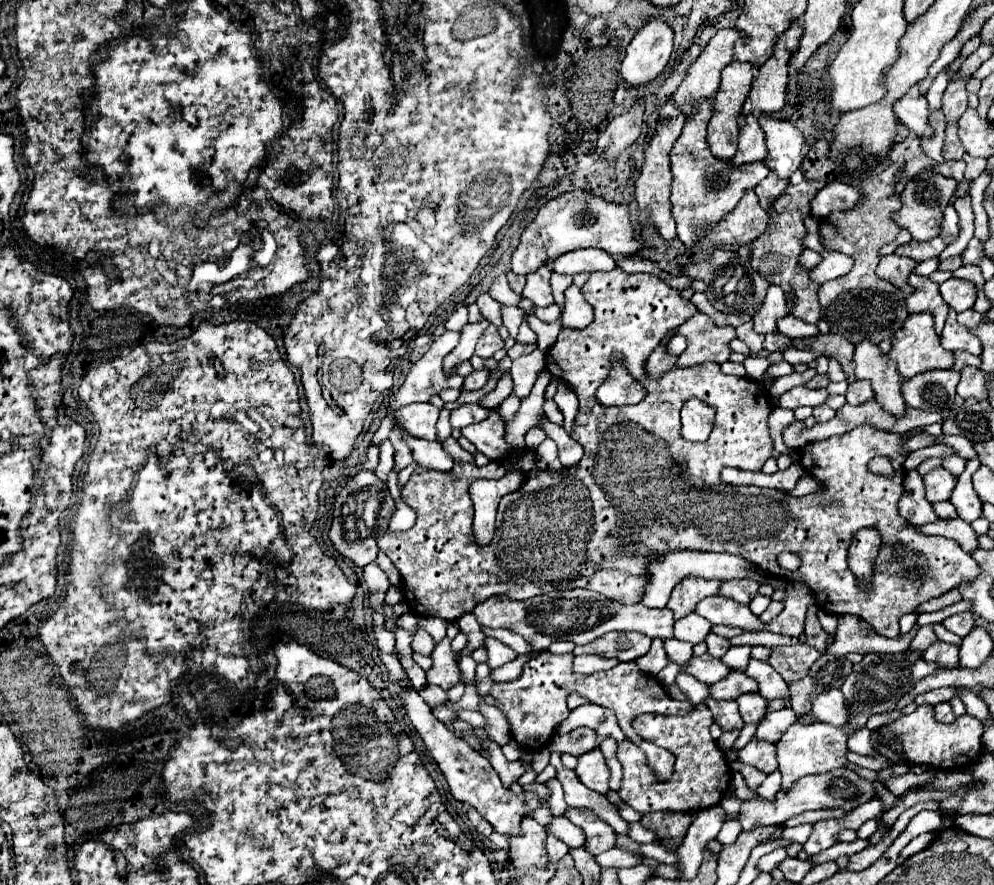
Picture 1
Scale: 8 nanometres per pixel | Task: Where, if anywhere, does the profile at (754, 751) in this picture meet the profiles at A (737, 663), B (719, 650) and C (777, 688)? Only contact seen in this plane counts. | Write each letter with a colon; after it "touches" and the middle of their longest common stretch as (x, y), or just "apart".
A: apart
B: apart
C: apart

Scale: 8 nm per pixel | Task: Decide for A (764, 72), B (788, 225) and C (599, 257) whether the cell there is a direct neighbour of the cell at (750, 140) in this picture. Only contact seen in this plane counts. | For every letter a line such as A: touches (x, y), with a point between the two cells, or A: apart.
A: touches (749, 115)
B: apart
C: apart

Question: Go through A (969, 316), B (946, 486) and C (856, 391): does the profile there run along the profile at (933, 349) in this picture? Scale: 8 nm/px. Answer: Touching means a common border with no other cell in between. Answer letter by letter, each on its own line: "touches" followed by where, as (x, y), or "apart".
A: apart
B: apart
C: apart

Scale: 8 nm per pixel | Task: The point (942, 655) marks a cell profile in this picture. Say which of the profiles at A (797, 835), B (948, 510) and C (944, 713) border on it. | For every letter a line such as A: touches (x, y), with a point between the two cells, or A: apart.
A: apart
B: apart
C: apart

